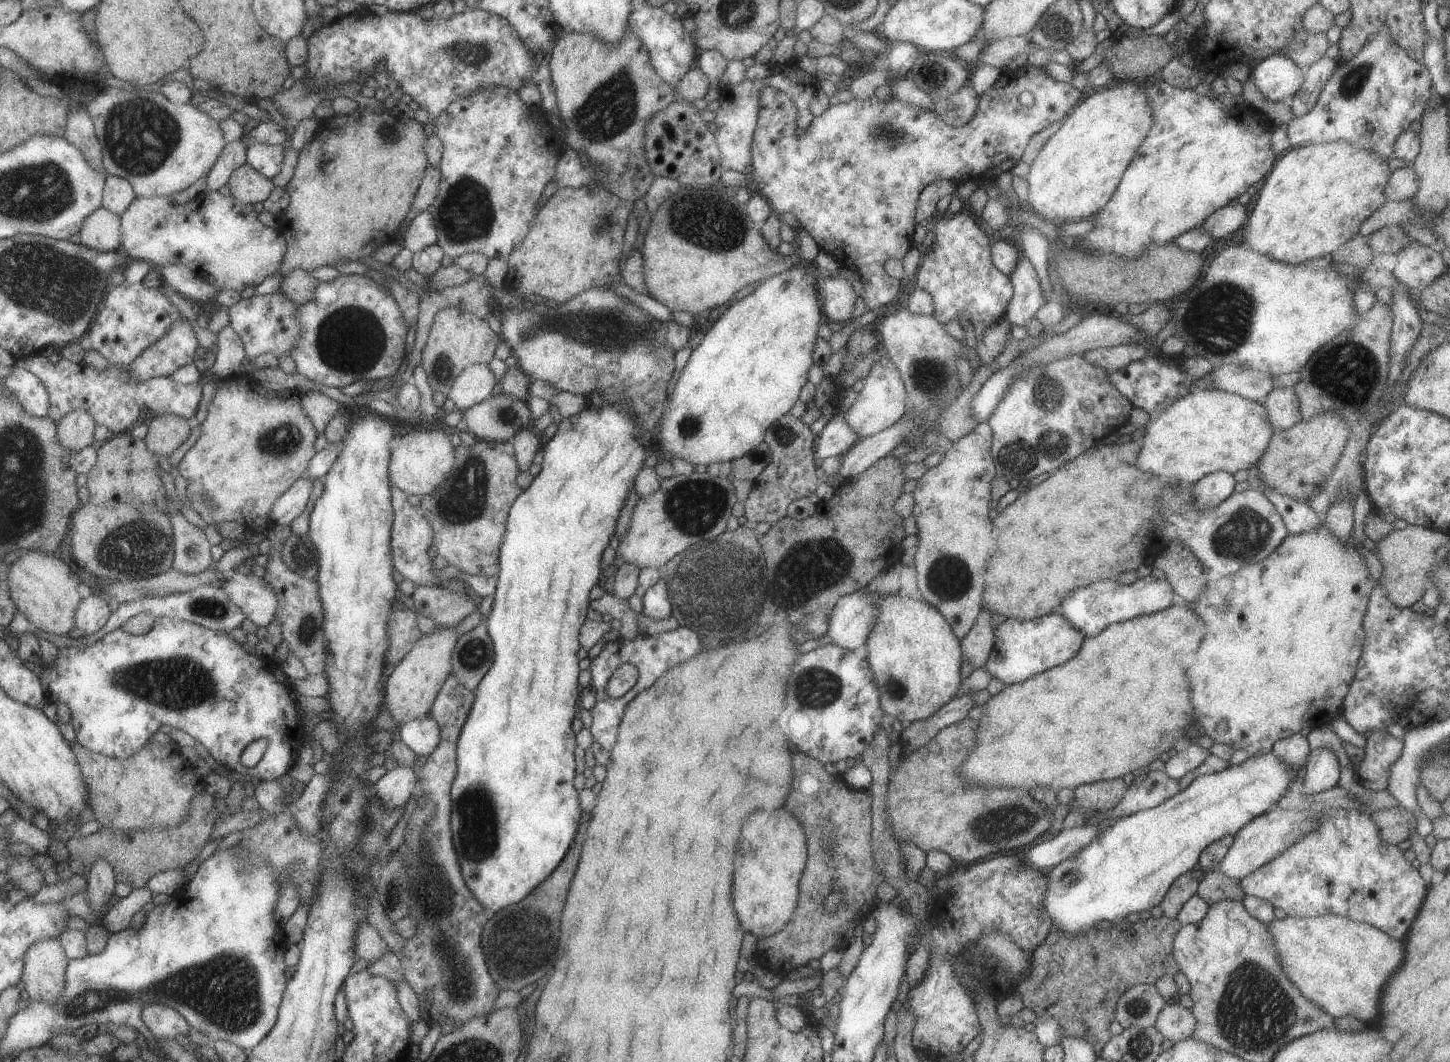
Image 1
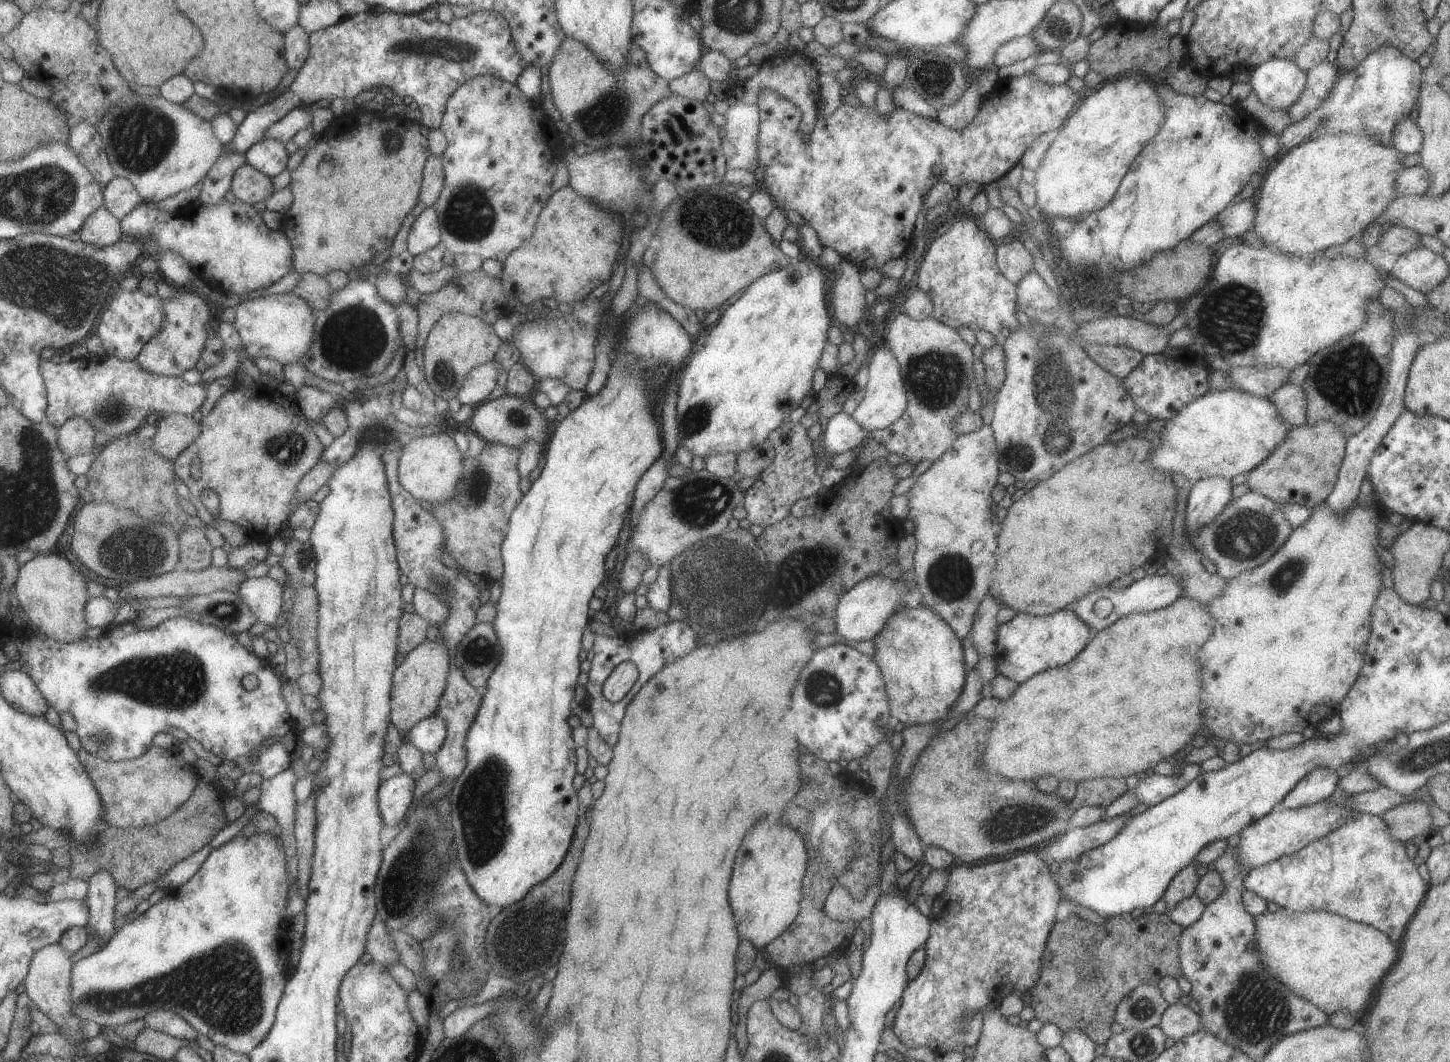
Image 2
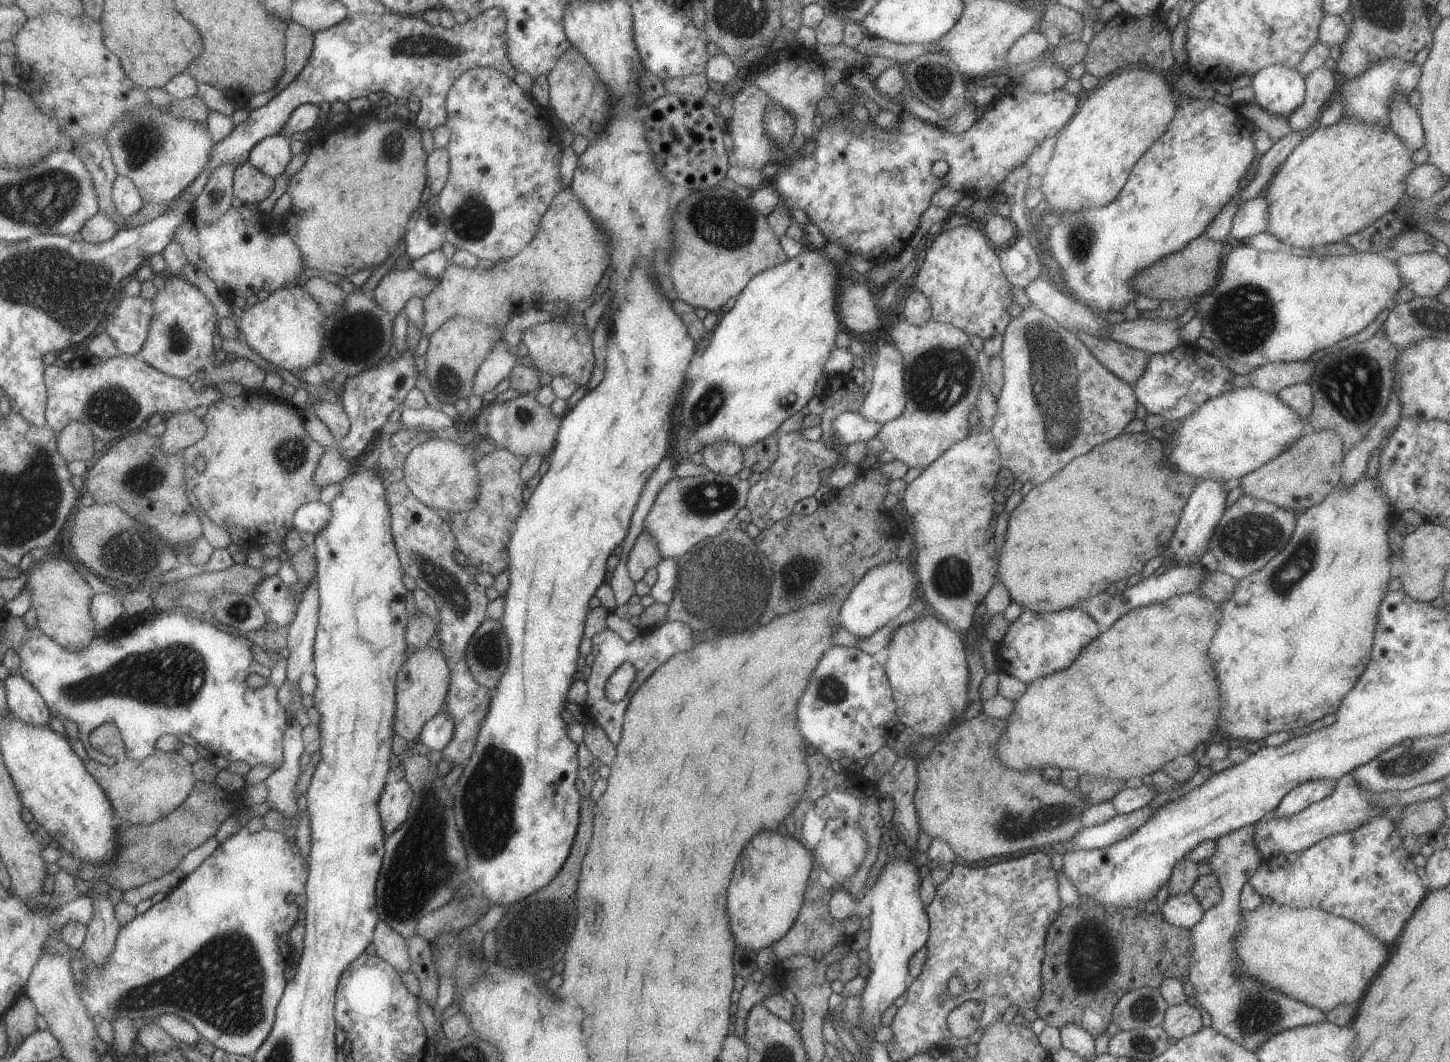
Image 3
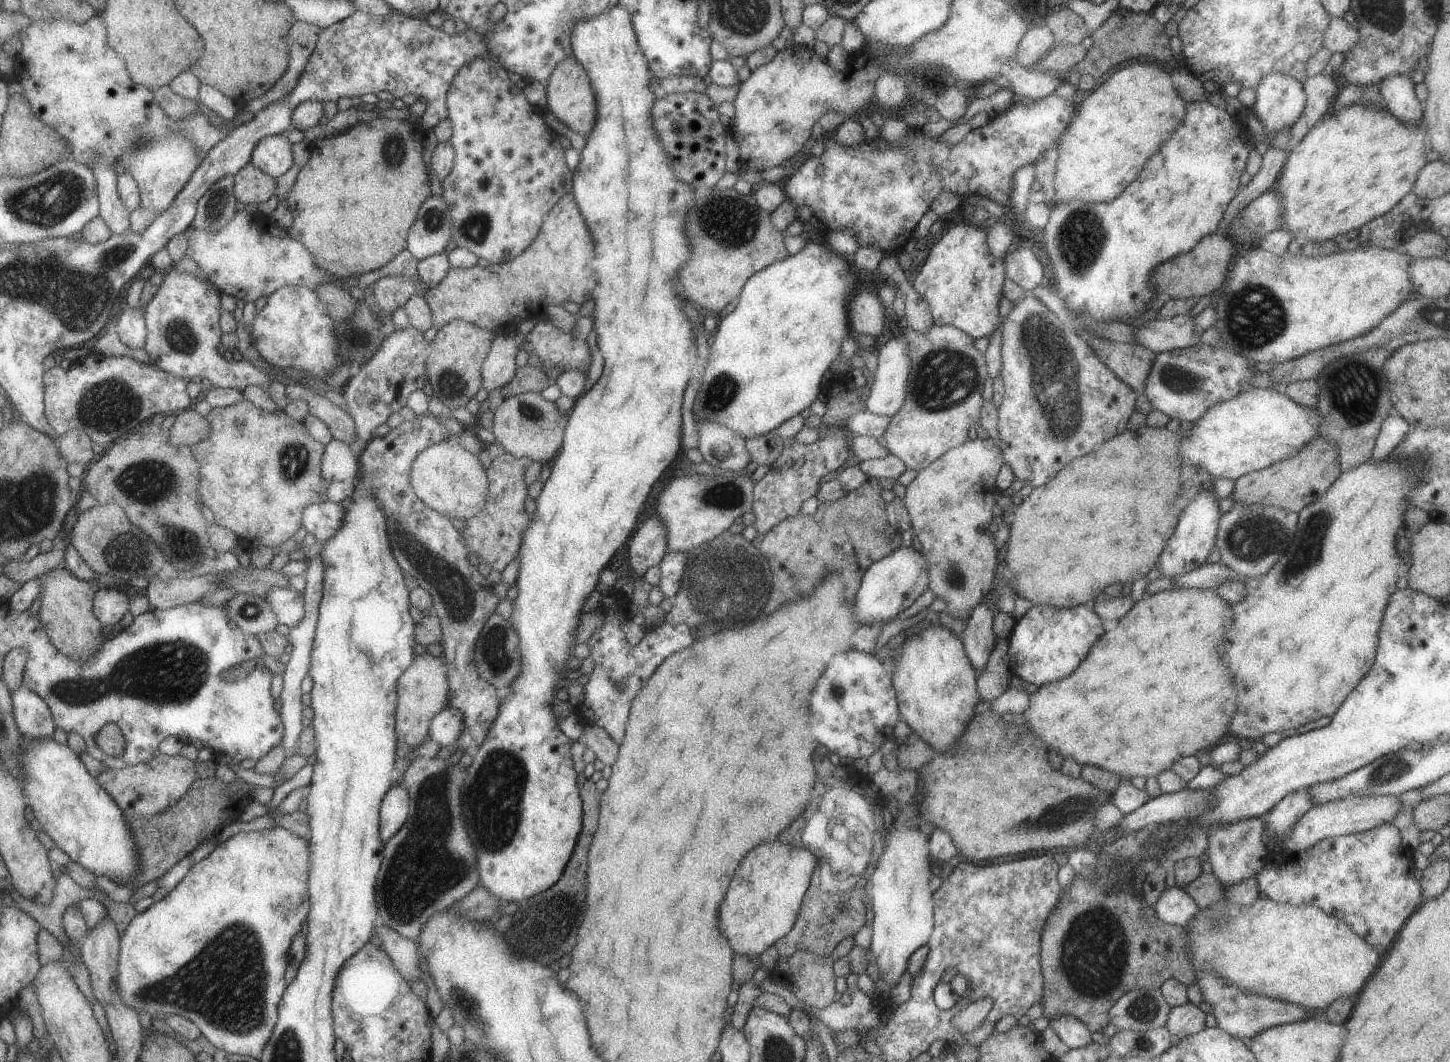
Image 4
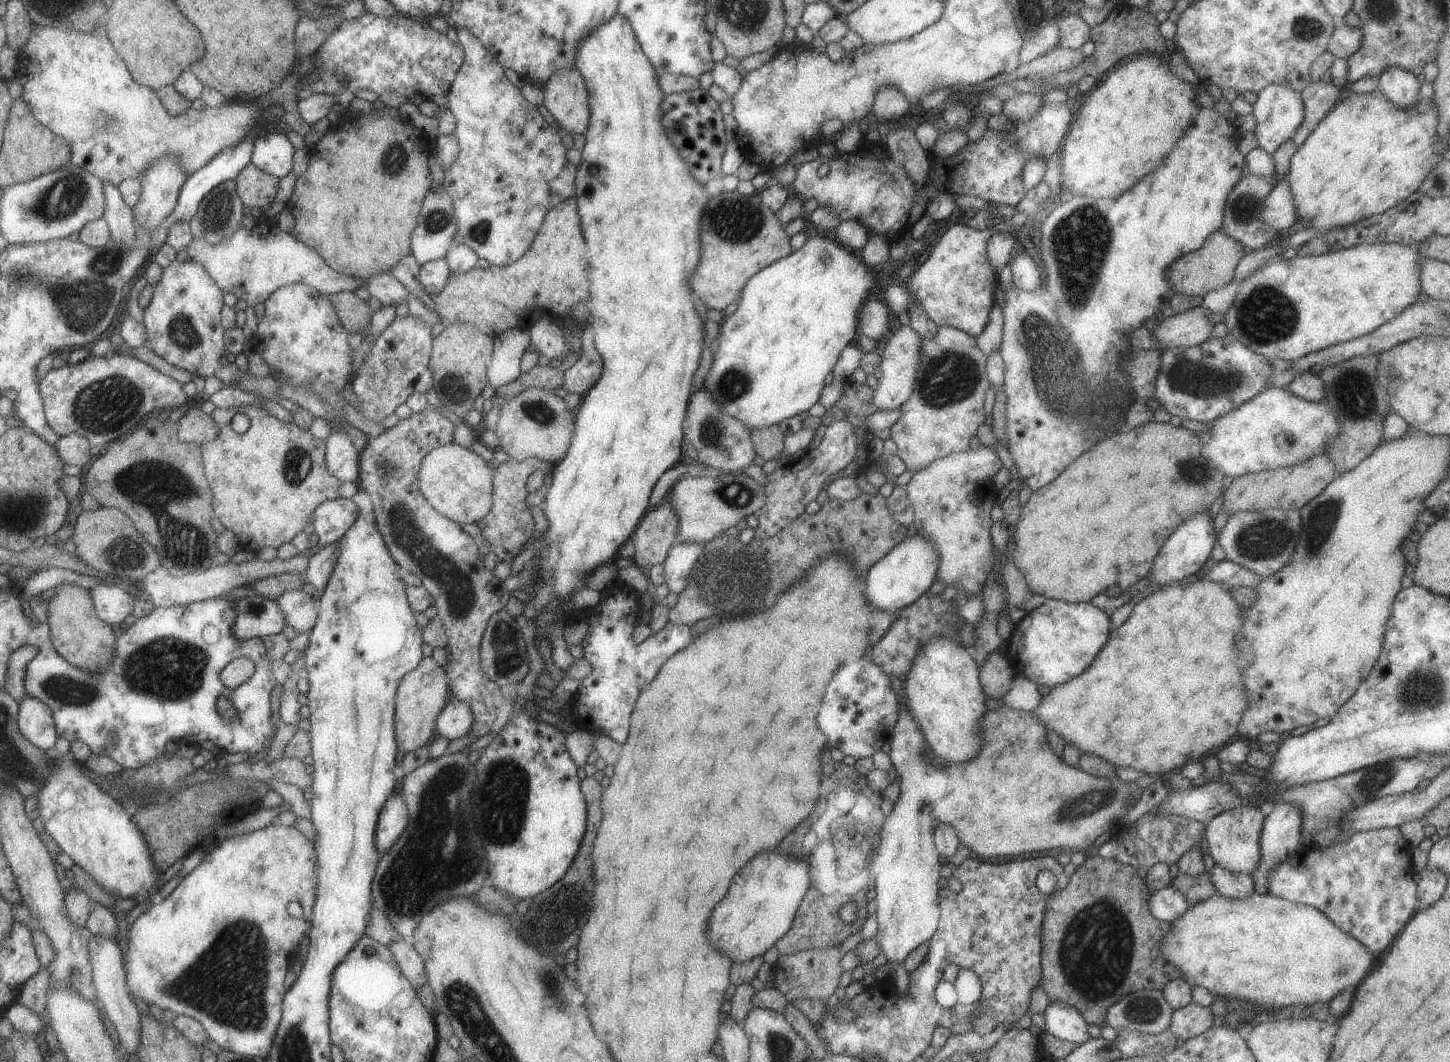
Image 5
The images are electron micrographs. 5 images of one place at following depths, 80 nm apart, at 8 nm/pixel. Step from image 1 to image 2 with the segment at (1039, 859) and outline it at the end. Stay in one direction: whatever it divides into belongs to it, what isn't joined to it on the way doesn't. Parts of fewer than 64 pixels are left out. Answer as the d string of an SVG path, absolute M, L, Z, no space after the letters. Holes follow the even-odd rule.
M1117 815L1086 827L1069 827L1065 833L1054 838L1052 846L1046 846L1042 851L1038 850L1039 856L1047 864L1076 859L1082 852L1111 840L1130 818L1129 815Z

